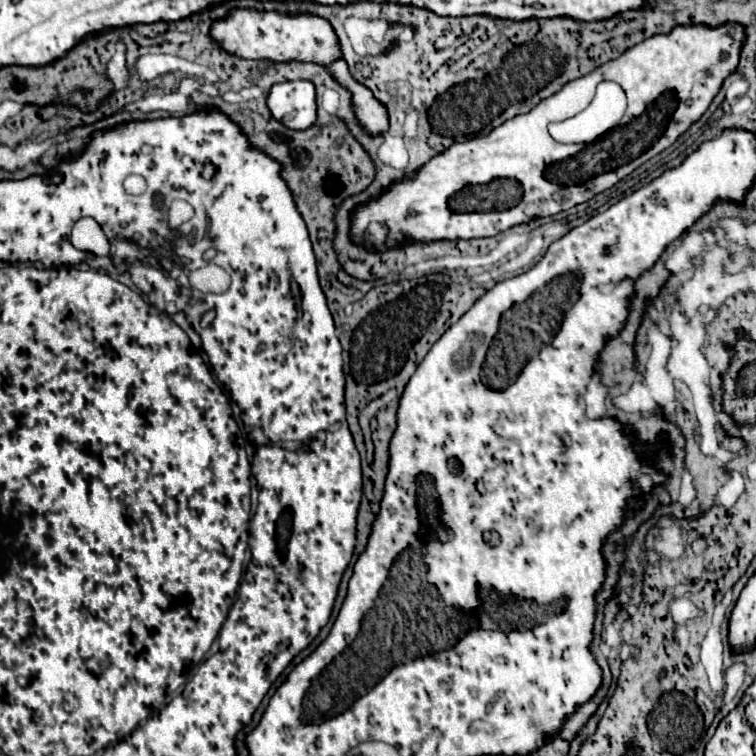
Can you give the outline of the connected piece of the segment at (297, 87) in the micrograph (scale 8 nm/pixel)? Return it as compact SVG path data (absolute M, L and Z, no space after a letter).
M307 80L273 84L267 108L275 120L291 130L307 130L317 120L315 86Z

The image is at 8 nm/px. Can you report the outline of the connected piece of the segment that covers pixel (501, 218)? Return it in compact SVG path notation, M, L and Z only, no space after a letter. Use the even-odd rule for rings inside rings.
M727 22L727 24L721 24L721 26L717 26L717 28L711 28L711 26L705 26L705 24L697 24L697 26L695 26L695 24L687 24L687 26L675 26L669 34L655 34L655 36L643 40L641 44L635 44L633 48L625 50L619 58L615 58L615 60L611 60L611 62L607 62L607 64L595 68L595 70L589 72L587 76L581 76L581 78L577 78L577 80L567 82L557 94L545 98L545 100L543 100L541 104L537 104L531 112L507 120L507 122L501 124L499 128L491 130L487 136L477 138L475 144L473 144L473 140L453 144L449 150L437 154L437 156L431 158L427 164L423 164L423 166L415 172L413 178L403 178L403 180L391 182L389 188L387 188L381 196L371 198L367 204L361 204L361 206L353 208L353 212L351 212L351 216L349 216L351 230L353 230L355 234L361 234L361 232L365 230L365 226L369 226L371 222L387 222L387 224L391 226L391 230L393 230L393 248L395 248L395 246L405 246L405 244L409 244L409 242L435 242L435 240L459 240L459 238L487 238L487 236L495 236L495 234L499 234L499 232L503 232L503 230L509 230L511 226L529 222L529 220L533 220L533 218L553 216L553 214L557 214L557 212L561 212L561 210L569 210L569 208L573 208L573 206L577 206L577 204L581 204L581 202L587 202L587 200L591 200L593 196L597 196L599 192L603 192L603 190L615 186L621 178L625 178L627 174L631 174L631 172L633 172L635 168L639 168L643 162L651 160L655 154L659 154L659 152L663 152L665 148L669 148L693 122L697 122L697 120L705 114L705 110L709 108L713 96L719 92L723 80L725 80L729 74L735 72L735 68L737 68L737 64L739 64L739 54L741 54L743 44L745 44L745 28L743 28L741 24L735 24L735 22ZM603 80L613 80L613 82L617 82L617 84L625 90L625 94L627 94L629 106L627 106L627 112L625 112L621 124L613 130L611 136L605 136L603 140L597 140L597 142L591 142L591 144L563 146L563 144L555 142L555 140L549 136L549 132L547 132L547 124L549 124L549 122L567 120L567 118L575 116L577 112L581 112L581 108L585 108L585 106L591 102L591 94L595 94L595 86L597 86L599 82L603 82Z

